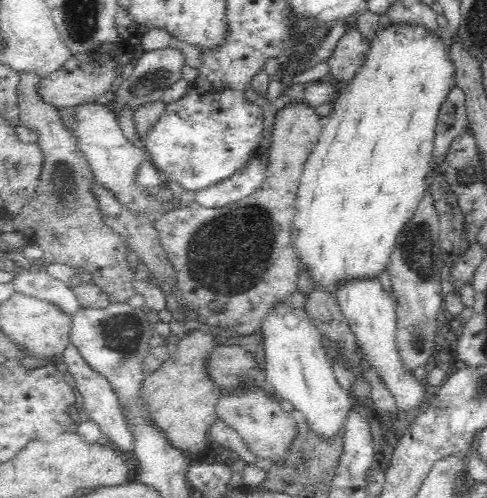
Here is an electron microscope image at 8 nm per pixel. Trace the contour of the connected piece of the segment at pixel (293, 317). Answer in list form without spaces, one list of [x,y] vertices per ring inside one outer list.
[[[287,304],[277,306],[273,313],[264,319],[262,326],[260,334],[263,338],[266,361],[265,379],[274,393],[278,394],[286,406],[292,407],[294,413],[308,424],[308,428],[311,433],[315,434],[315,437],[323,439],[323,441],[330,441],[330,439],[338,437],[340,433],[343,435],[347,418],[353,409],[352,393],[338,383],[333,367],[328,362],[326,349],[323,347],[322,335],[316,332],[316,327],[306,316],[306,311],[292,309]]]

